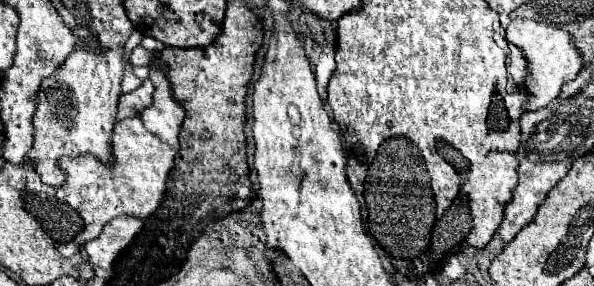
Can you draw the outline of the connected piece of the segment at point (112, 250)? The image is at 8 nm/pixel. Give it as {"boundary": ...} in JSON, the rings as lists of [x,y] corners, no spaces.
{"boundary":[[[117,217],[115,221],[109,221],[99,237],[85,243],[89,263],[109,269],[111,263],[115,263],[117,255],[139,233],[139,227],[143,227],[143,221],[135,221],[135,217]]]}

